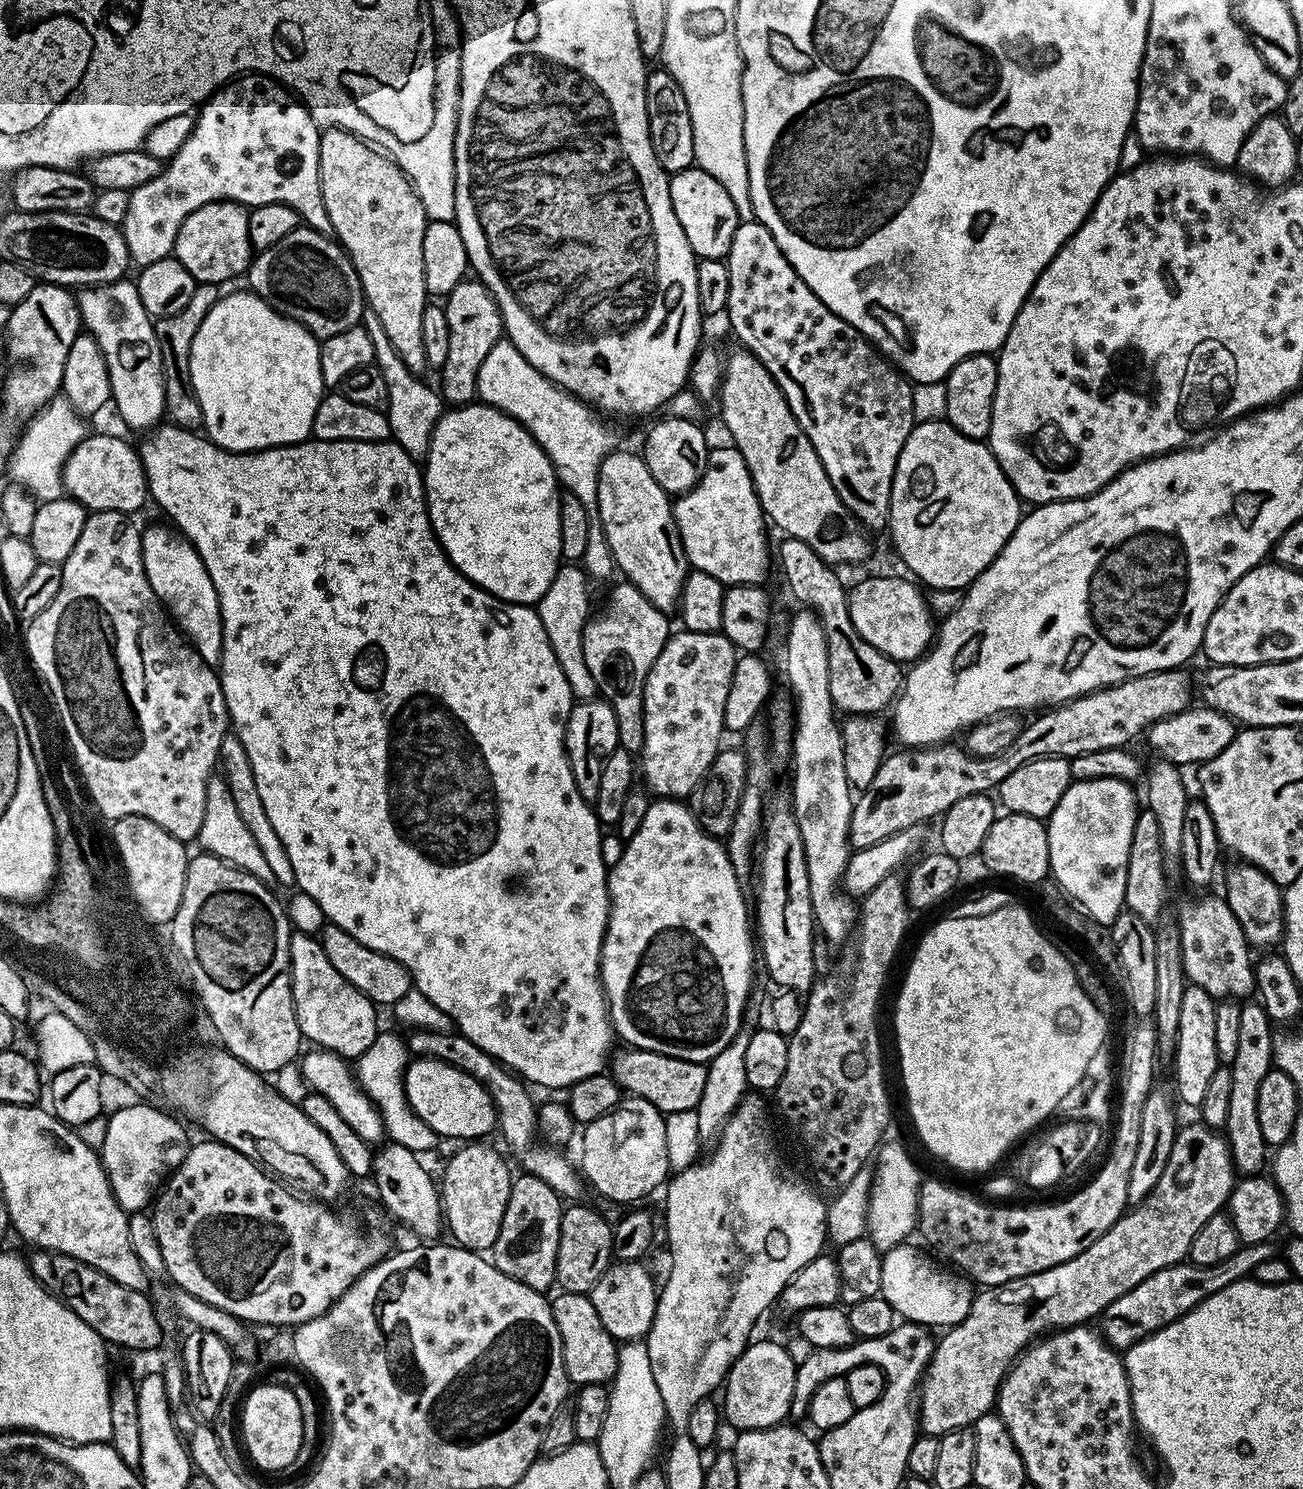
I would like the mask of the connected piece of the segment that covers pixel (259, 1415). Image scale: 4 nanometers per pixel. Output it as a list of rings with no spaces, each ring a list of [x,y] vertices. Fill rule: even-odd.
[[[275,1382],[256,1388],[244,1400],[244,1417],[240,1420],[240,1428],[244,1431],[244,1448],[248,1456],[264,1472],[280,1472],[283,1468],[292,1468],[296,1463],[296,1455],[302,1446],[302,1410],[298,1410],[298,1402],[291,1388],[284,1388]]]

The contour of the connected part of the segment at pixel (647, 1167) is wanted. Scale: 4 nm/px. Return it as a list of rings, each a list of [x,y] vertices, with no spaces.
[[[629,1095],[621,1107],[612,1112],[596,1118],[594,1122],[583,1127],[580,1134],[582,1138],[582,1154],[578,1166],[581,1175],[587,1183],[606,1199],[612,1202],[637,1203],[640,1198],[646,1197],[654,1190],[660,1189],[667,1183],[672,1172],[669,1162],[669,1146],[666,1142],[666,1118],[658,1111],[653,1103],[641,1096]]]

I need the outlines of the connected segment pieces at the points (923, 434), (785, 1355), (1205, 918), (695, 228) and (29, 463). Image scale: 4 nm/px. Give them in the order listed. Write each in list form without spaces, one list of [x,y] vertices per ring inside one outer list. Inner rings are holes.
[[[944,420],[922,422],[913,427],[910,438],[906,438],[902,446],[902,454],[898,454],[886,532],[892,535],[897,558],[913,572],[911,575],[921,585],[929,584],[928,588],[932,590],[964,590],[989,568],[994,558],[998,558],[1021,522],[1020,507],[1020,497],[984,440],[972,440]]]
[[[758,1340],[749,1343],[742,1355],[734,1361],[722,1385],[722,1416],[736,1430],[775,1428],[783,1425],[790,1416],[797,1361],[793,1360],[783,1343]]]
[[[1219,895],[1192,900],[1181,906],[1178,923],[1182,934],[1182,966],[1189,985],[1206,990],[1213,998],[1247,1001],[1256,990],[1254,956],[1228,903]]]
[[[693,166],[671,173],[668,185],[674,214],[678,214],[682,230],[686,230],[686,242],[690,242],[694,255],[700,260],[724,260],[734,238],[734,230],[742,221],[722,182],[718,182],[718,178],[710,178],[706,170]]]
[[[63,398],[52,400],[44,405],[35,416],[27,421],[25,430],[14,444],[10,457],[12,477],[15,483],[28,489],[37,501],[59,500],[62,496],[62,469],[66,458],[82,442],[86,435],[85,421],[79,412]]]

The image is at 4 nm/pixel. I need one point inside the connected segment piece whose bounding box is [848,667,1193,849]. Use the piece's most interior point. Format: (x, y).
(917, 784)

